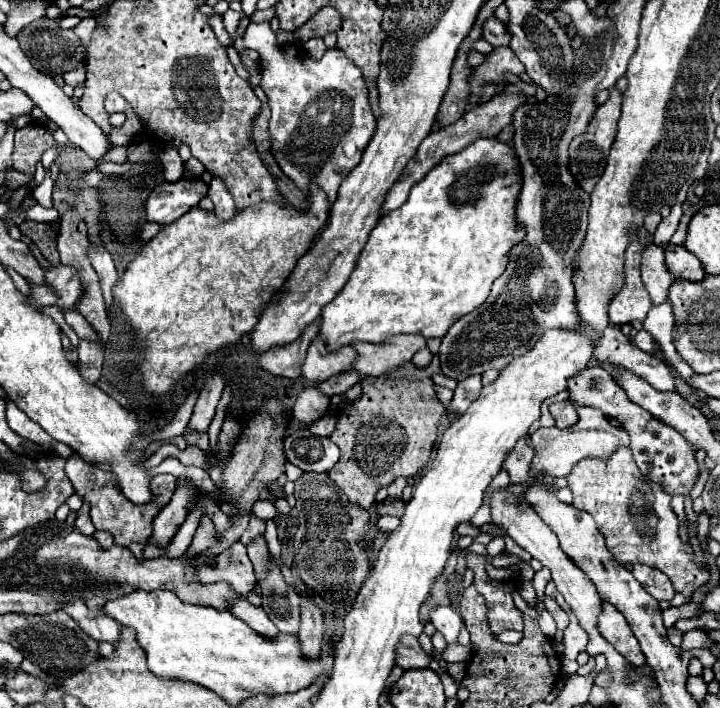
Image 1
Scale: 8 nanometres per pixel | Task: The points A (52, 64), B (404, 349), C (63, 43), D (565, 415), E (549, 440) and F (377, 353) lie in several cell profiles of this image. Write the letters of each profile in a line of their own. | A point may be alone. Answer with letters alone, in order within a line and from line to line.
A C
B F
D
E

